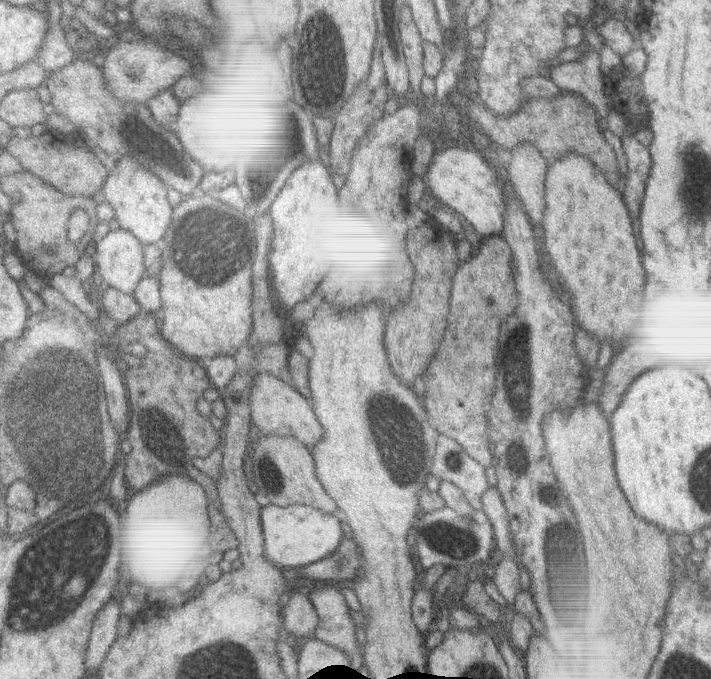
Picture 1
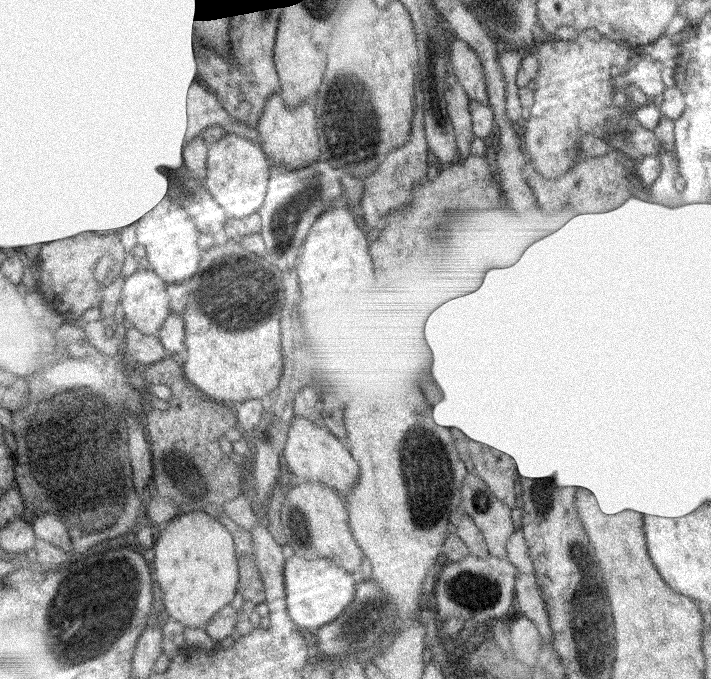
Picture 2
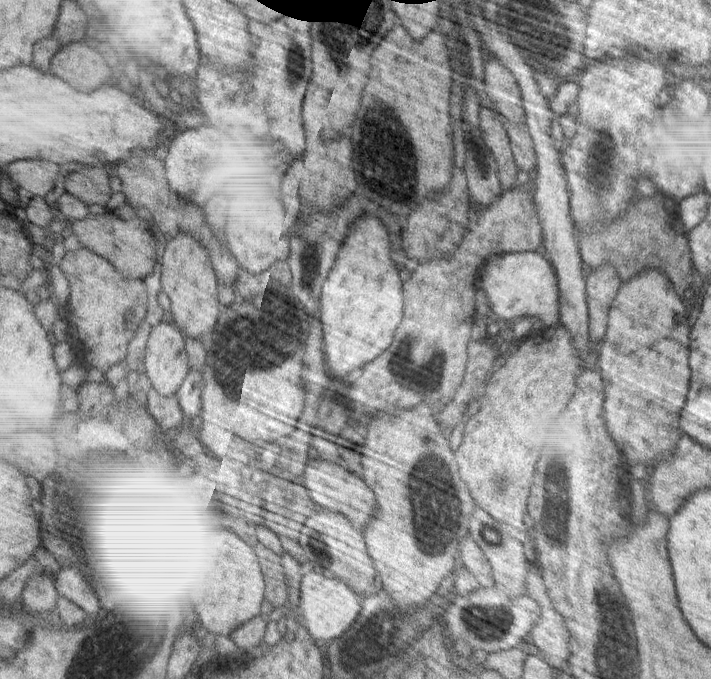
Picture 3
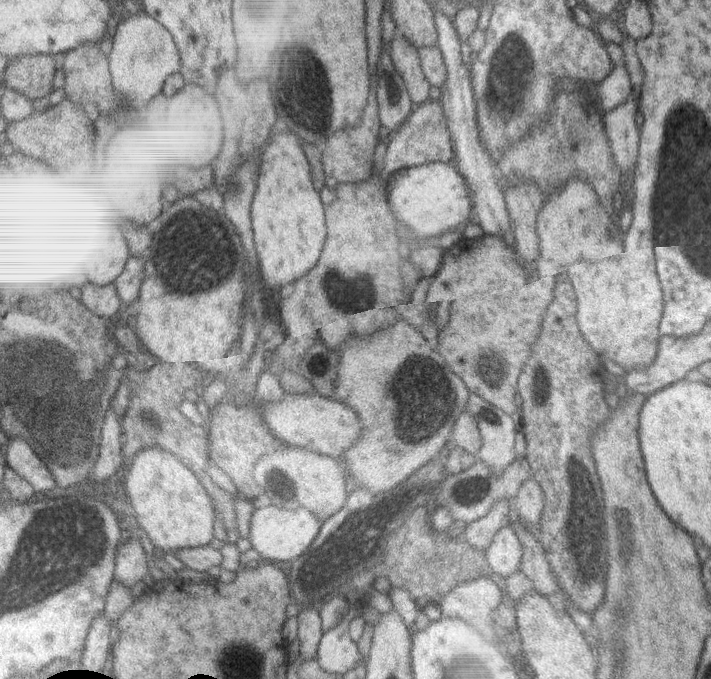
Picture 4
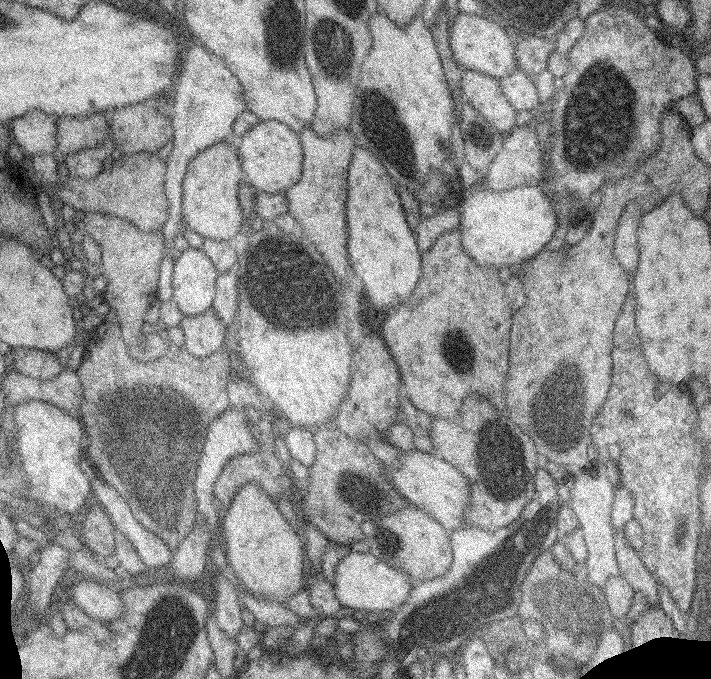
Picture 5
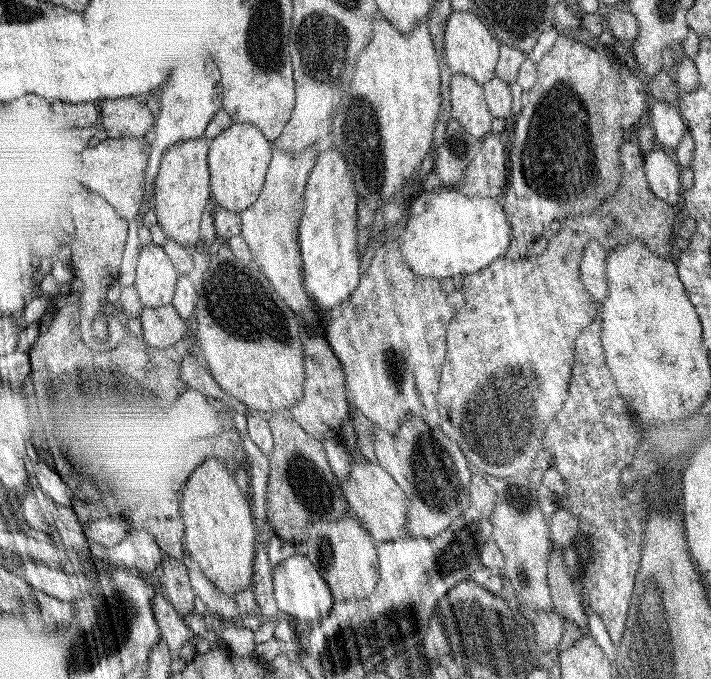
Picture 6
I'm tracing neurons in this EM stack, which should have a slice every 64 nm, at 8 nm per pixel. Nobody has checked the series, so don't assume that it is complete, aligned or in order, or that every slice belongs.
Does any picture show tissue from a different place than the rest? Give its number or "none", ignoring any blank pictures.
none

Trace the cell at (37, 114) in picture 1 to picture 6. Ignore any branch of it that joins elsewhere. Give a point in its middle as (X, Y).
(67, 116)

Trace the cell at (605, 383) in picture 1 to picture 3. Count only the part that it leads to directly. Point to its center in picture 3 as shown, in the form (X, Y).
(692, 468)

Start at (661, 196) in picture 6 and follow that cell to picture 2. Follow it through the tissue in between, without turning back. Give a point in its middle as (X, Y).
(663, 193)

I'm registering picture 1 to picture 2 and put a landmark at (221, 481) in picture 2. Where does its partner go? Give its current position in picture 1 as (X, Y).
(194, 440)

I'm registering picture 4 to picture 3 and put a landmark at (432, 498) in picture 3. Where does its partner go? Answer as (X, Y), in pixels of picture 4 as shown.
(421, 391)

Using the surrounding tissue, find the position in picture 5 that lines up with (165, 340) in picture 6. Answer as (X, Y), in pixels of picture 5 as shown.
(209, 345)

